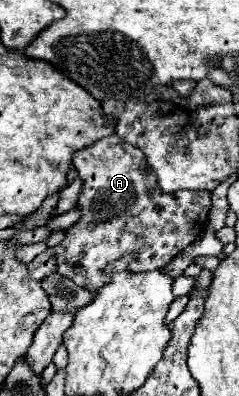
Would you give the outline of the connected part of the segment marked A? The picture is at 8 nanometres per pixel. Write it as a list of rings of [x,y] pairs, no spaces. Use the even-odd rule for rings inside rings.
[[[116,134],[76,152],[74,168],[84,182],[76,204],[82,216],[66,230],[64,240],[56,248],[46,248],[46,252],[30,262],[32,278],[42,280],[58,272],[78,286],[98,290],[112,280],[106,266],[124,254],[136,254],[130,266],[134,274],[140,270],[158,270],[190,246],[204,232],[202,228],[206,228],[206,216],[212,206],[210,192],[178,190],[164,194],[156,186],[156,178],[148,174],[148,166],[144,166],[144,152],[122,142]]]

